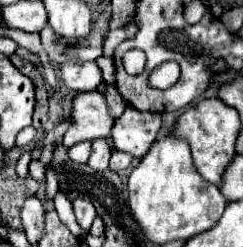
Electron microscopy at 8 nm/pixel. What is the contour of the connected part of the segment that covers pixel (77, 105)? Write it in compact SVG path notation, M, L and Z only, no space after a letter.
M98 91L78 93L74 99L72 117L74 123L64 135L64 149L70 149L74 143L88 139L108 139L112 133L112 123L116 123L108 111L104 95Z

